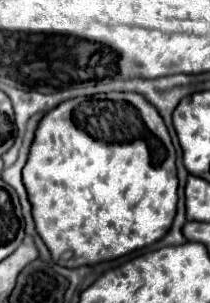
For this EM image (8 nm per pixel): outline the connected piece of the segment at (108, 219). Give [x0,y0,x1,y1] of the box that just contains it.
[23,92,177,268]

